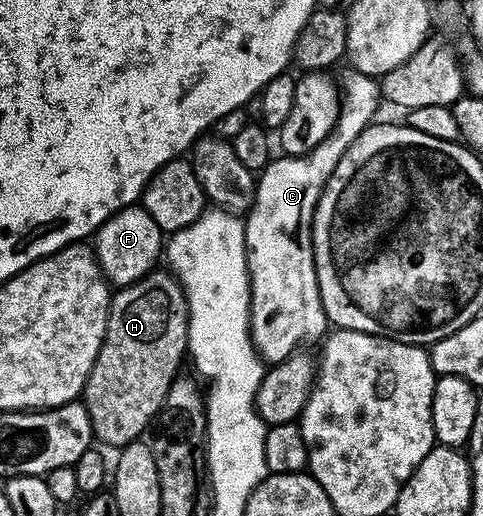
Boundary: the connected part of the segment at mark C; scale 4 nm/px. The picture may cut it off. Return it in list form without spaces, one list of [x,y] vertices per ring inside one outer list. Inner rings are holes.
[[[350,69],[341,78],[340,115],[332,131],[307,153],[274,157],[264,170],[260,171],[255,182],[253,207],[247,211],[245,223],[245,255],[249,265],[249,335],[257,355],[266,364],[282,362],[287,356],[298,353],[300,342],[313,342],[324,339],[327,334],[325,309],[319,296],[319,284],[313,259],[313,213],[327,179],[347,148],[354,143],[372,122],[383,99],[380,83],[370,74]]]

